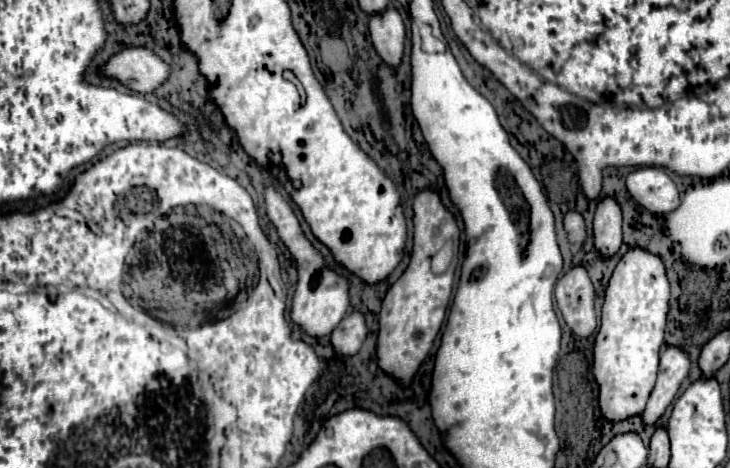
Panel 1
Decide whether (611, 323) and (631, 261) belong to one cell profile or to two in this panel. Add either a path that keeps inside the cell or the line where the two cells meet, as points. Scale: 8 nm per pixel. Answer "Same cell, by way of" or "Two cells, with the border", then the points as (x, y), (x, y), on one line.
Same cell, by way of (625, 317)

